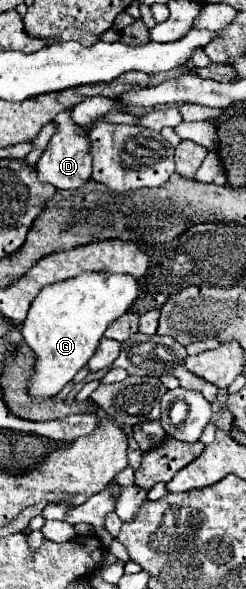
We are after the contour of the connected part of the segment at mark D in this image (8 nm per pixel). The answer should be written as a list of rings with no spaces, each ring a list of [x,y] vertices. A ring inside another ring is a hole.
[[[71,108],[65,112],[59,112],[55,122],[55,134],[51,136],[45,152],[41,154],[37,162],[37,172],[39,180],[53,184],[55,188],[61,190],[71,190],[71,188],[81,188],[89,178],[91,178],[91,156],[89,156],[89,134],[79,126],[73,116]]]

